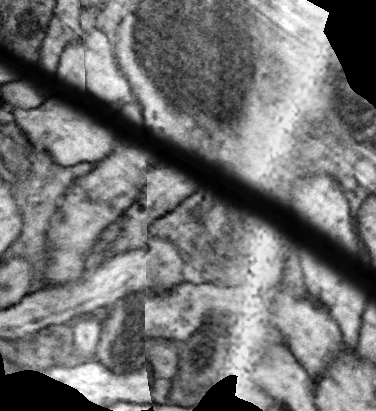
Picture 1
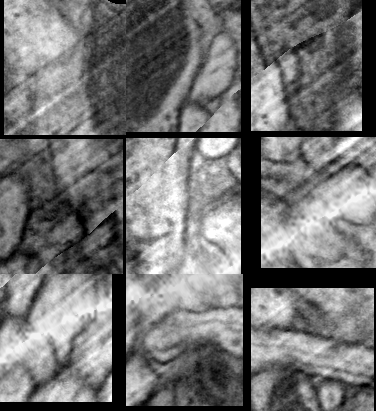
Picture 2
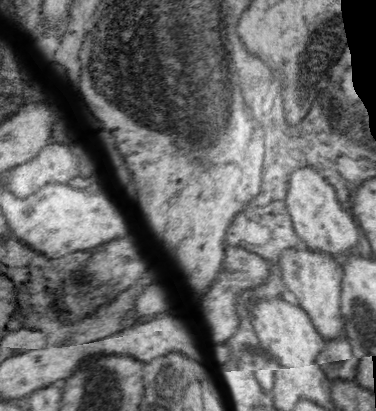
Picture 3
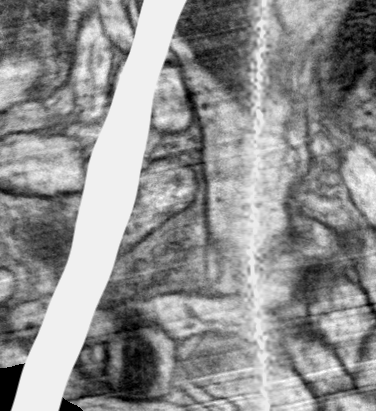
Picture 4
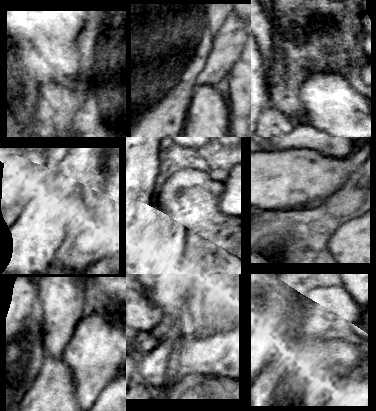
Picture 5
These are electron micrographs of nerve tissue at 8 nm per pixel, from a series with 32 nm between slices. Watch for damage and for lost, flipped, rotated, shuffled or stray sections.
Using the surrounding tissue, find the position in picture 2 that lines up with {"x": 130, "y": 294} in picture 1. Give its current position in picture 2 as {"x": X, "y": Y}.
{"x": 290, "y": 370}

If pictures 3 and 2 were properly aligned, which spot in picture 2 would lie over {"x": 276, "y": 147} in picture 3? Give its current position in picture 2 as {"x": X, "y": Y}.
{"x": 37, "y": 159}

